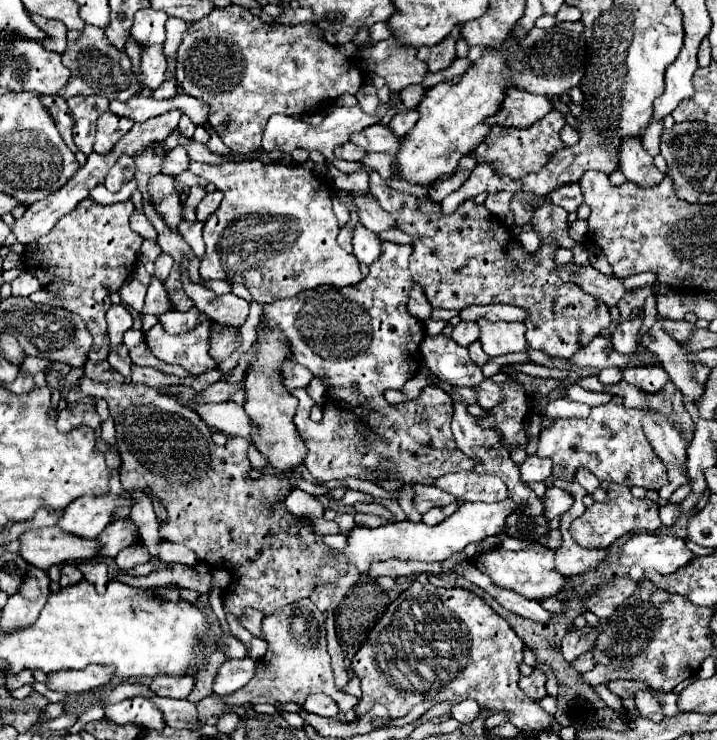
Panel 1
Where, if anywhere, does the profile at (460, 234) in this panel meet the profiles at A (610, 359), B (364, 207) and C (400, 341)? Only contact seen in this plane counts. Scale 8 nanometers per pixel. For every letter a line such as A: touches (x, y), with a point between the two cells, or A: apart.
A: touches (566, 358)
B: touches (383, 208)
C: touches (408, 264)

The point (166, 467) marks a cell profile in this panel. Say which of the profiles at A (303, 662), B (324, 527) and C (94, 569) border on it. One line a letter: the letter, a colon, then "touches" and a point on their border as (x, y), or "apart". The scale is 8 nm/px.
A: touches (286, 604)
B: touches (313, 528)
C: apart

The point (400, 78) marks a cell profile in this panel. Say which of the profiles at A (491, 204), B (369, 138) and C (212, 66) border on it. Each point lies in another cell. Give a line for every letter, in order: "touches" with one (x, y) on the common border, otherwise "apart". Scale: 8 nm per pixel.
A: apart
B: apart
C: touches (359, 65)

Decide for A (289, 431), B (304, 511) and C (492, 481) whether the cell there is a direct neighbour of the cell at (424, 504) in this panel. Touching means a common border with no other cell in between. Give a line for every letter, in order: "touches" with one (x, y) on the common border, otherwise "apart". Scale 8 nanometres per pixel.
A: apart
B: apart
C: touches (448, 492)

